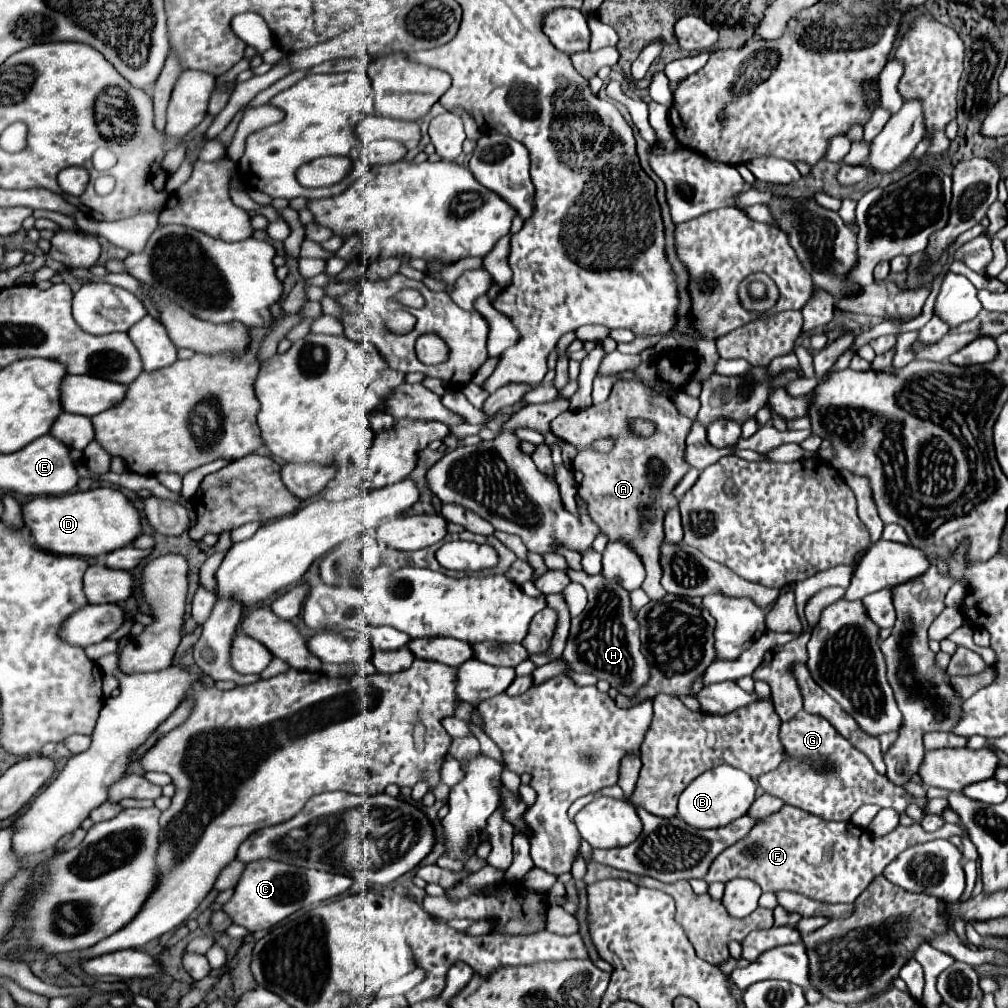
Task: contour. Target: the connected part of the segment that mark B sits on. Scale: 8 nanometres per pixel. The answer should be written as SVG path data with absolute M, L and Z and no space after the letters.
M718 765L700 777L696 777L680 795L678 815L692 827L714 829L732 823L734 819L746 815L748 807L756 799L756 783L740 769L730 765Z

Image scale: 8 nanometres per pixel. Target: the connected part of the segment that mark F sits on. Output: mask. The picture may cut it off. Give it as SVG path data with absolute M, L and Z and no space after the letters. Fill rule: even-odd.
M784 805L778 813L760 819L742 841L720 853L704 879L708 883L728 883L736 877L746 877L756 881L762 891L776 893L786 889L826 903L854 903L870 881L904 849L932 839L948 840L953 835L963 837L968 832L964 827L946 822L939 830L928 833L920 823L914 823L910 827L898 825L892 833L874 837L868 829L860 829L850 821L826 821L798 807Z

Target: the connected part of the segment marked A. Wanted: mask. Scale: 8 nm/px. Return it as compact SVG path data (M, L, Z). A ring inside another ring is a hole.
M618 381L614 383L612 393L604 403L592 405L582 413L560 413L550 423L550 431L554 435L578 449L574 467L584 473L584 481L578 485L578 493L588 503L590 517L602 529L608 541L626 541L626 545L630 545L630 549L642 557L642 563L646 567L642 589L654 601L666 595L660 585L660 547L664 543L662 519L666 515L666 509L678 507L678 499L672 495L672 491L678 481L682 481L682 477L690 471L690 465L684 459L690 425L692 419L682 417L671 398L654 393L650 387L638 381ZM630 417L654 421L656 433L648 439L630 435L626 425ZM602 437L616 439L616 447L606 455L588 449L592 441Z

